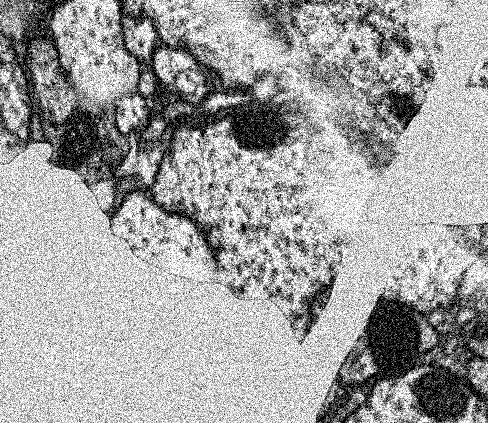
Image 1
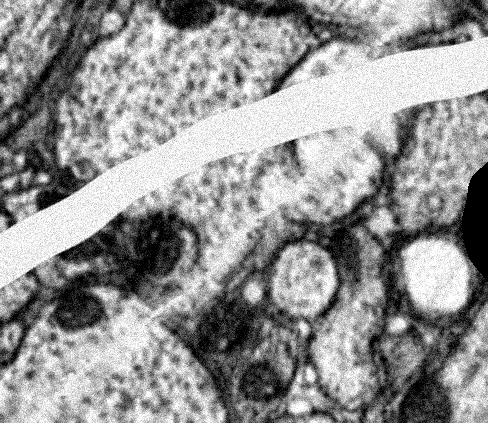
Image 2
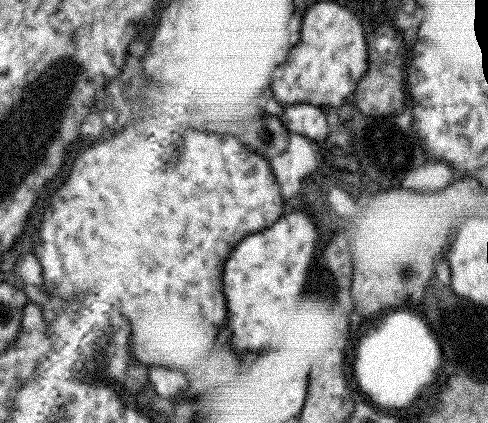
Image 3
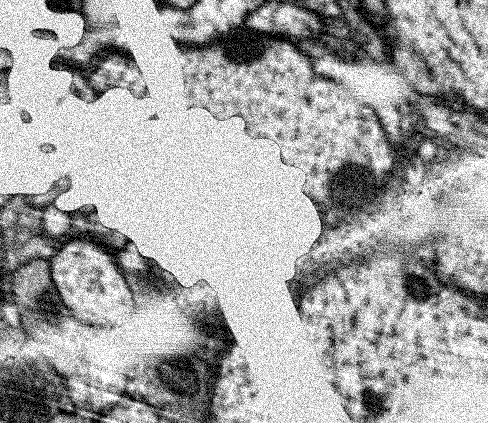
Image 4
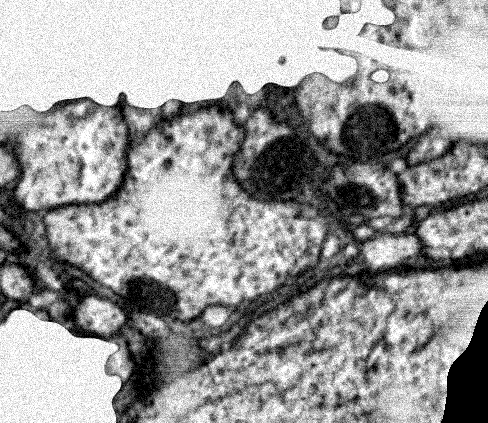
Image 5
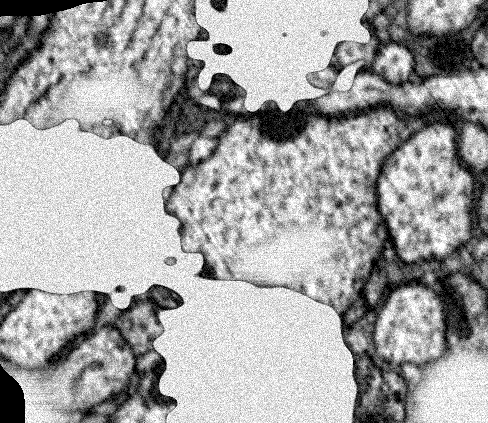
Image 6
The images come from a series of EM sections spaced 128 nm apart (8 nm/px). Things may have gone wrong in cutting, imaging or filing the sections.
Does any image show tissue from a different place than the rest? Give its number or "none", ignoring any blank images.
none

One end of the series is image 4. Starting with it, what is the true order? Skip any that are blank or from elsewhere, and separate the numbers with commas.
4, 6, 2, 5, 1, 3

